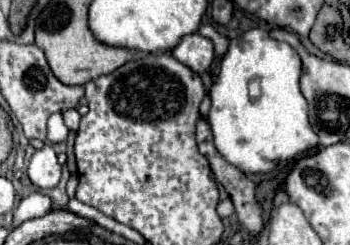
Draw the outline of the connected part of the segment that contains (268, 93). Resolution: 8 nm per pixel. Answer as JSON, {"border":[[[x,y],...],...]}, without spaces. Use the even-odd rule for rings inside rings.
{"border":[[[251,29],[243,33],[241,37],[231,39],[229,51],[221,61],[219,75],[209,89],[211,109],[209,109],[209,119],[207,119],[211,133],[213,133],[213,143],[225,161],[229,161],[231,165],[235,165],[245,174],[266,173],[277,163],[291,161],[297,155],[307,153],[309,149],[319,145],[319,139],[313,133],[309,119],[307,119],[307,101],[299,89],[299,77],[301,77],[299,53],[289,43],[273,39],[269,31]],[[255,79],[261,85],[261,95],[257,99],[251,99],[249,83]]]}

